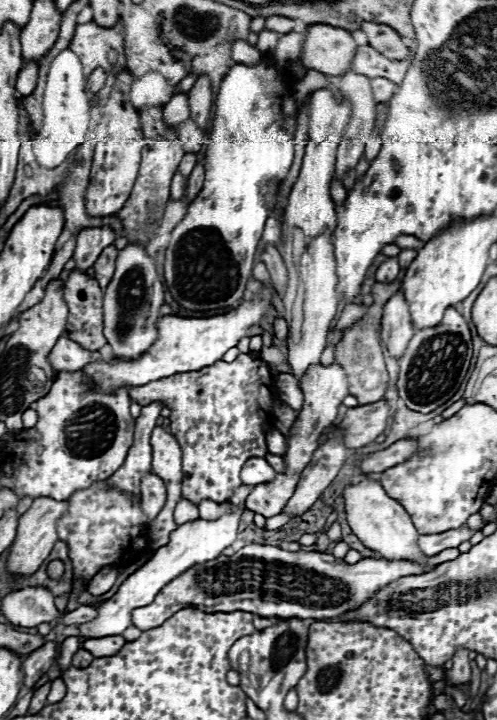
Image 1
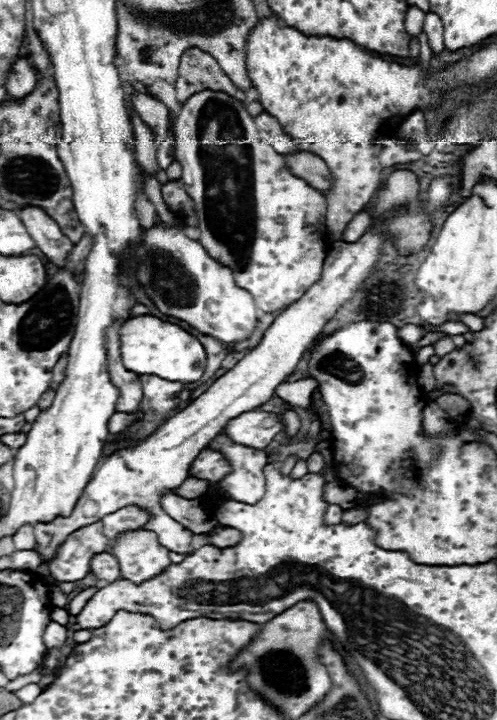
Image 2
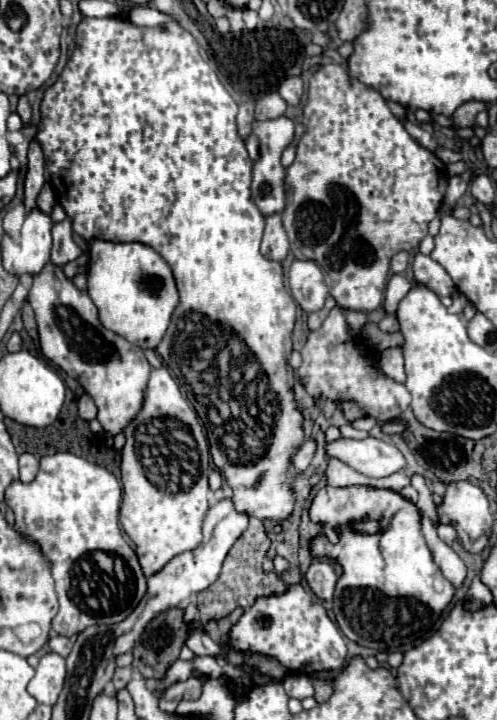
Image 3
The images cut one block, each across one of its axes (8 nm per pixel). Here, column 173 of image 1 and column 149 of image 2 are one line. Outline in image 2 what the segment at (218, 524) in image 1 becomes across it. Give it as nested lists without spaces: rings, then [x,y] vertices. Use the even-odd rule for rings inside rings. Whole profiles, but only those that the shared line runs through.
[[[136,530],[116,538],[112,556],[120,564],[122,578],[134,584],[152,580],[170,566],[168,550],[164,550],[164,546],[156,542],[156,534],[148,530]]]

